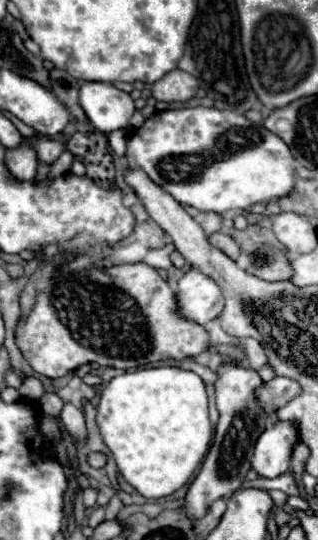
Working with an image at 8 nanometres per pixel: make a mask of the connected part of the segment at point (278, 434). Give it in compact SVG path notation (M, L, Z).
M279 421L273 429L263 431L257 439L251 469L259 477L277 477L289 471L291 447L297 441L297 425L291 421Z

